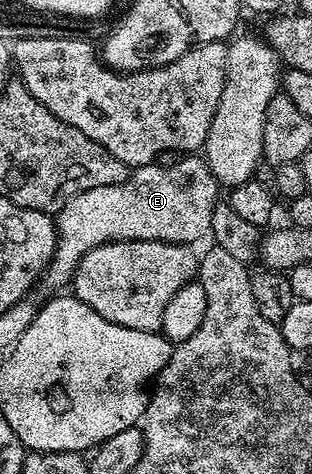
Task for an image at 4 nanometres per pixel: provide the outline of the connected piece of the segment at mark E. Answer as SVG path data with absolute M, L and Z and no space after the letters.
M186 156L183 162L174 162L171 166L158 166L162 164L151 164L148 166L137 167L131 173L128 180L124 180L120 184L112 184L111 186L97 186L91 190L85 190L77 194L72 200L68 200L64 204L64 208L59 210L56 215L56 225L58 227L58 243L54 249L54 255L46 268L44 282L50 286L62 286L71 281L74 276L74 269L80 264L82 257L88 252L92 252L92 248L96 248L105 242L127 242L128 240L156 240L157 242L180 242L183 244L194 244L197 238L207 237L210 234L210 225L212 224L212 212L220 201L220 184L214 179L214 174L208 168L205 157L202 156Z

